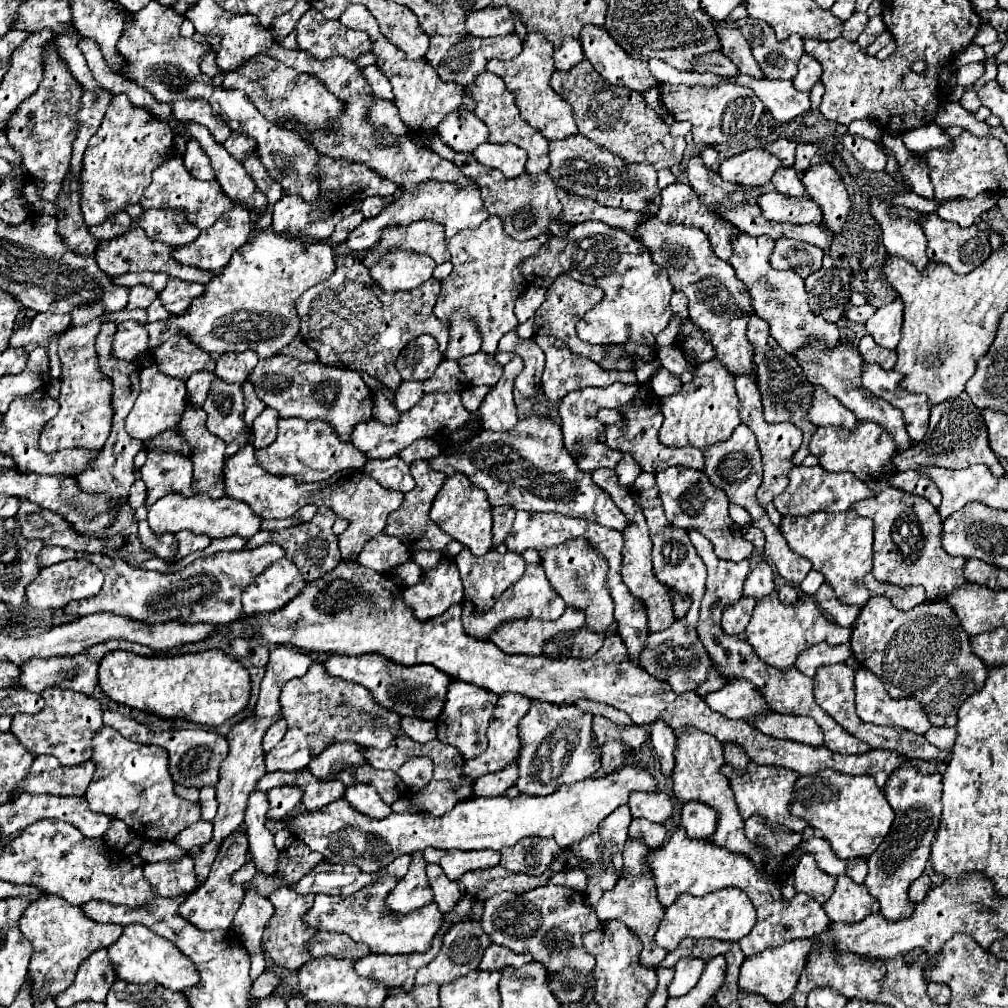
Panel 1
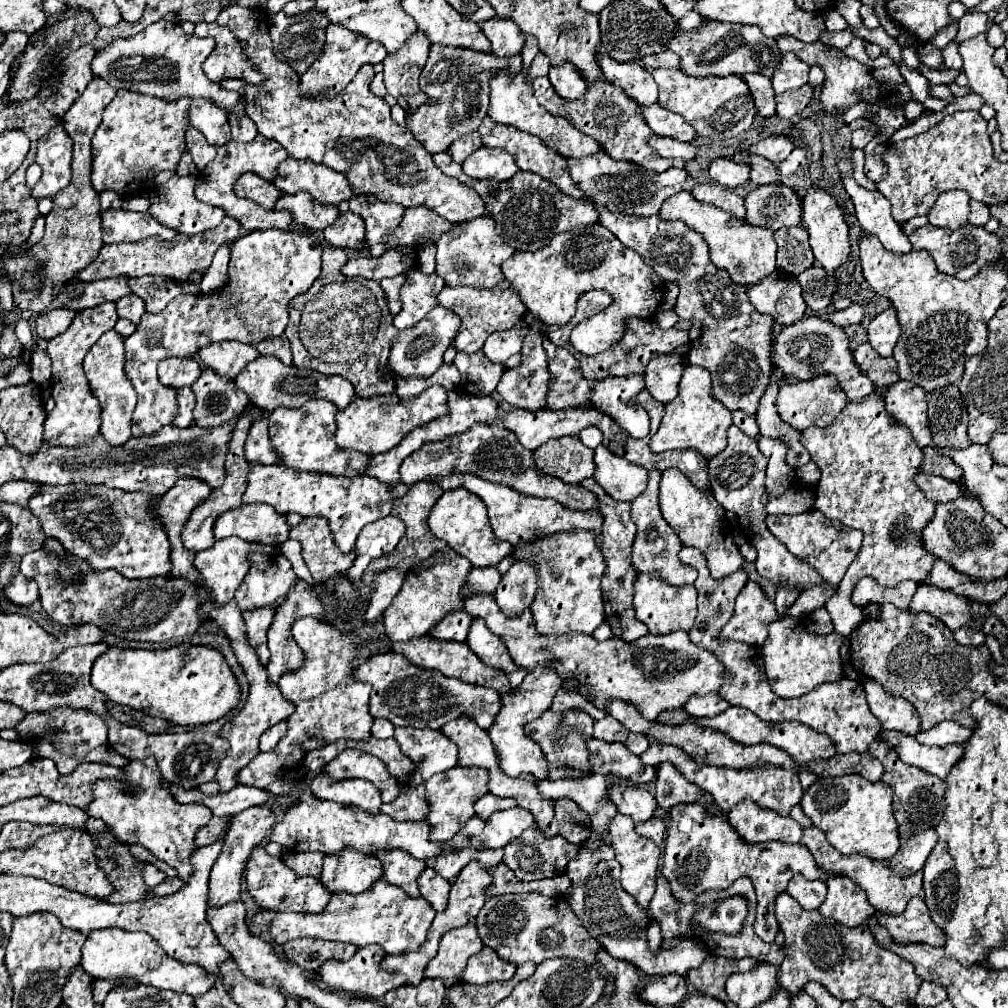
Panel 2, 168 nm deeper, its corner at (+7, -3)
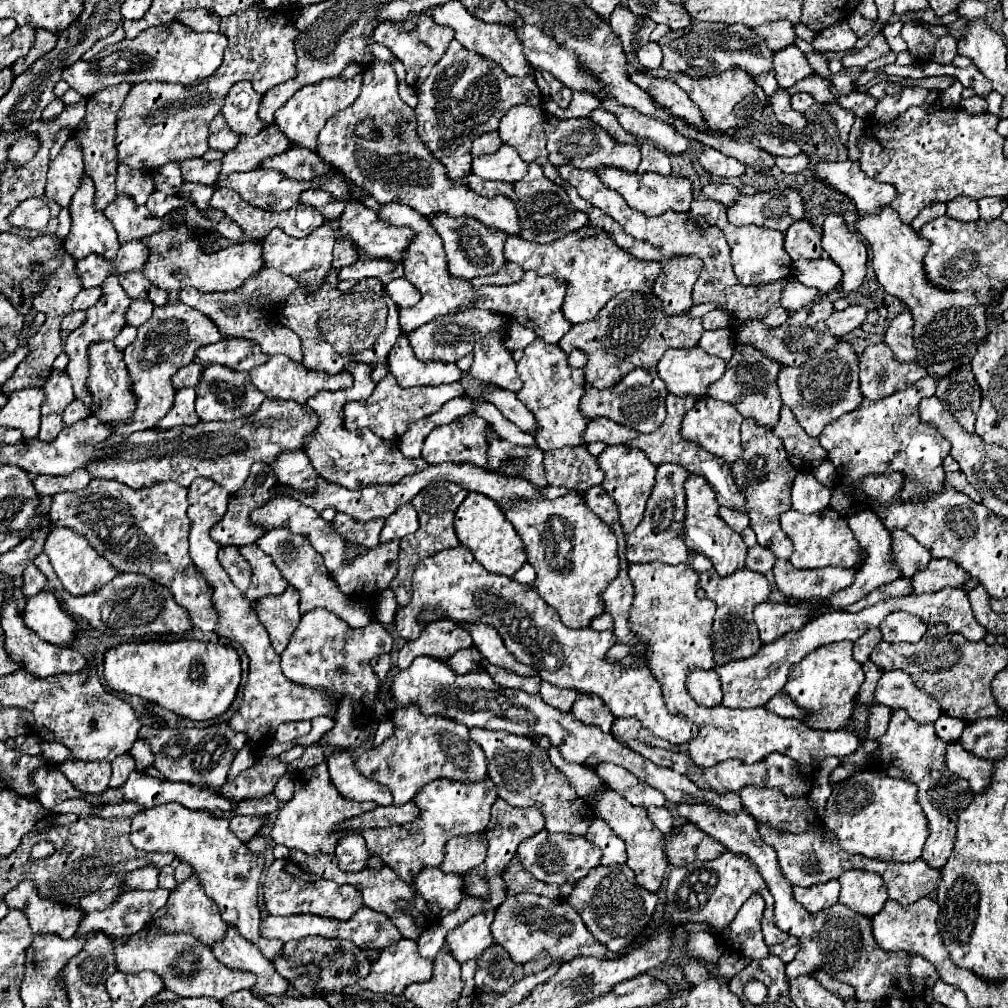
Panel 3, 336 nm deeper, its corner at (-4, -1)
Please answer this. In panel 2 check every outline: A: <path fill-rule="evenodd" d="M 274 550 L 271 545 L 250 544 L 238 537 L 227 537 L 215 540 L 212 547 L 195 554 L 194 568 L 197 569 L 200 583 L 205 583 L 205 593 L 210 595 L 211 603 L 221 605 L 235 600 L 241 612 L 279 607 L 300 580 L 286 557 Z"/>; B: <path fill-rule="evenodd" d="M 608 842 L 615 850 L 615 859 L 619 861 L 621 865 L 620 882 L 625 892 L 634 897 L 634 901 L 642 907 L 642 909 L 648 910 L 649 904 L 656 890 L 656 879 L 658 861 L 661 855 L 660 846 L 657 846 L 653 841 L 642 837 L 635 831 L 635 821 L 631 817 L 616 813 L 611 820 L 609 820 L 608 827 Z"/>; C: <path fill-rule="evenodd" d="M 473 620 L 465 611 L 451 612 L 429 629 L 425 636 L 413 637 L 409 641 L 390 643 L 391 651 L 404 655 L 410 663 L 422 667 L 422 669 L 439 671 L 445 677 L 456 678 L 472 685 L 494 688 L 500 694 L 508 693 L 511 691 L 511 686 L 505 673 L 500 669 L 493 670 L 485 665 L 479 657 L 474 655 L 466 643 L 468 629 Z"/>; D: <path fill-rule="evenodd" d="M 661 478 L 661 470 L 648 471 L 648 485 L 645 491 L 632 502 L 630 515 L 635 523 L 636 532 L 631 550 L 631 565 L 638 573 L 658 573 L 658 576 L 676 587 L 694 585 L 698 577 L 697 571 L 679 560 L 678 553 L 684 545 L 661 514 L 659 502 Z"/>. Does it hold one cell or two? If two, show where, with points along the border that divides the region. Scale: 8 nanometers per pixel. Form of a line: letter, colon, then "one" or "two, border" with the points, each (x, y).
A: two, border (274, 551), (251, 551), (247, 555), (249, 568), (234, 591), (234, 599)
B: one
C: two, border (427, 636), (439, 640), (465, 642)
D: one

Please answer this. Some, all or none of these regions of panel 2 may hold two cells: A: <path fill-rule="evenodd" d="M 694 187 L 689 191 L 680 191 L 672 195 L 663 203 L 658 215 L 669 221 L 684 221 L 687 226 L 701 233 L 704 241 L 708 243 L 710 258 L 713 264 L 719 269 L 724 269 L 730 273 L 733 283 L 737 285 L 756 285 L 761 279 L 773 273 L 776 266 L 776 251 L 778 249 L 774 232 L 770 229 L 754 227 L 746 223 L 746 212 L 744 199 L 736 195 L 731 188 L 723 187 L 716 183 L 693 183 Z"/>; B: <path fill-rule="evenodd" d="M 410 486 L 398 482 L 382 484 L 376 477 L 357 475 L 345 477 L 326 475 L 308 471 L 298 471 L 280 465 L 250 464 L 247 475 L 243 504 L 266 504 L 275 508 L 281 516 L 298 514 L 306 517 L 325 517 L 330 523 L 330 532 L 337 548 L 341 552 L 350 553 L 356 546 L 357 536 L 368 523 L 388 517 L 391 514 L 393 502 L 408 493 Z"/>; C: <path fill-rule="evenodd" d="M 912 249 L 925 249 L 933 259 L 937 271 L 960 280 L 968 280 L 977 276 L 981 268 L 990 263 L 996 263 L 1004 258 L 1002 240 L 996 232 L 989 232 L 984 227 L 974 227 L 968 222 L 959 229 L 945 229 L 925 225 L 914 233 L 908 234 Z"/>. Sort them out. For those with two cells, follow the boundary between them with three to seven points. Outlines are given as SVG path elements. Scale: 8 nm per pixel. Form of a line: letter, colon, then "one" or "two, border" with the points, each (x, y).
A: two, border (690, 193), (699, 201), (709, 202), (745, 221)
B: one
C: one

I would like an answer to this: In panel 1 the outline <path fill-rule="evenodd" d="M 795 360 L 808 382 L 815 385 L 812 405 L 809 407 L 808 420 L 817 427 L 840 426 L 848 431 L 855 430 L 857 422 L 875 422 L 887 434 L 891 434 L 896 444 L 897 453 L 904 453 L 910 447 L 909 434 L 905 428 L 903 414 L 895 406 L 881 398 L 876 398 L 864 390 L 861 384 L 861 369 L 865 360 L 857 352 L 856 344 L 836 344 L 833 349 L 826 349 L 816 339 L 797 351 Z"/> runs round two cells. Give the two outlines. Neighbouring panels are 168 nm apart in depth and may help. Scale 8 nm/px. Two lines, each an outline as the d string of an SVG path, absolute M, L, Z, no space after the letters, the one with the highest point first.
M811 339L808 346L797 351L795 360L802 367L808 382L824 388L828 394L838 398L841 404L852 411L857 422L875 422L887 434L891 434L896 444L897 453L904 453L906 449L909 449L909 434L906 431L901 411L895 406L889 405L889 402L872 396L868 390L864 390L861 384L861 369L865 360L857 352L856 344L836 344L833 349L826 349L819 341Z
M820 386L814 387L808 420L817 427L840 426L848 431L855 430L857 425L857 418L852 411Z

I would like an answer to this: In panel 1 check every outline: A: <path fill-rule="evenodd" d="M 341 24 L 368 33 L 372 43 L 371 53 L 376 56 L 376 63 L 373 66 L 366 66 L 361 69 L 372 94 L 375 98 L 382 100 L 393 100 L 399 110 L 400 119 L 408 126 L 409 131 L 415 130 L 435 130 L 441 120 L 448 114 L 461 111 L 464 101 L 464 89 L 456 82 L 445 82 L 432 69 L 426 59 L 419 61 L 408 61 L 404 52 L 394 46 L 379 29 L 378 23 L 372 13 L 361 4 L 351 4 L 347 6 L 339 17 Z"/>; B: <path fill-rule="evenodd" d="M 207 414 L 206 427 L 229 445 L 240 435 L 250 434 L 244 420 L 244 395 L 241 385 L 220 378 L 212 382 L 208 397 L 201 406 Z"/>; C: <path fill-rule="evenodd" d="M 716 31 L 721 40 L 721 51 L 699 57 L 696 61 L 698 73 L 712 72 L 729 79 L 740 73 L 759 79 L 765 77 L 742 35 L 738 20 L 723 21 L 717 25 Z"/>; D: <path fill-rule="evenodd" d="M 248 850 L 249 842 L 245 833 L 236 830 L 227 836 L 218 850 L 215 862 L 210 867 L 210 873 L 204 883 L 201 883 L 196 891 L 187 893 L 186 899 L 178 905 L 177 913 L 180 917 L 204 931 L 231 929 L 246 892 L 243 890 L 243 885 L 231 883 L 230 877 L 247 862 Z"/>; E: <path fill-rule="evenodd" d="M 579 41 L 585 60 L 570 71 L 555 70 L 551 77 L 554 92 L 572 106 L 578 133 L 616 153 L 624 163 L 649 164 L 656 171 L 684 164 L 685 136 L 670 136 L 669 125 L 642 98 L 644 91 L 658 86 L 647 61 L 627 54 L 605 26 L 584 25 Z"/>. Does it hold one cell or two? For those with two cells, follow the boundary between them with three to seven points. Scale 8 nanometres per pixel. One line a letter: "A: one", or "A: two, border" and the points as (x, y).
A: two, border (375, 64), (389, 81), (393, 100)
B: one
C: two, border (720, 51), (731, 61), (740, 72)
D: one
E: two, border (585, 58), (597, 72), (612, 84), (623, 84), (641, 93)

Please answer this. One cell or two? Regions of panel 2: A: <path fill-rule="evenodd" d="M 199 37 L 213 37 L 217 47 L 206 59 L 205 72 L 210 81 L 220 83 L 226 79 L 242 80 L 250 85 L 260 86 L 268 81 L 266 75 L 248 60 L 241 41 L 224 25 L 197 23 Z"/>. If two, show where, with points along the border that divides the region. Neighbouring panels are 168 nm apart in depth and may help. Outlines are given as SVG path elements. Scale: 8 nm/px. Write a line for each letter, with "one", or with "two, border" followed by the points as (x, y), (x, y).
A: one

